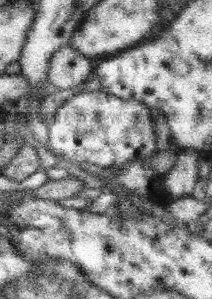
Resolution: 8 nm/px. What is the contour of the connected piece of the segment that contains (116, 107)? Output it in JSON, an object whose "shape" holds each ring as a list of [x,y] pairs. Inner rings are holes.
{"shape":[[[102,90],[76,94],[66,100],[54,115],[54,123],[48,129],[48,147],[62,159],[68,159],[74,165],[93,163],[100,167],[120,167],[134,159],[148,159],[156,149],[156,135],[152,124],[150,109],[141,101],[122,99]]]}

